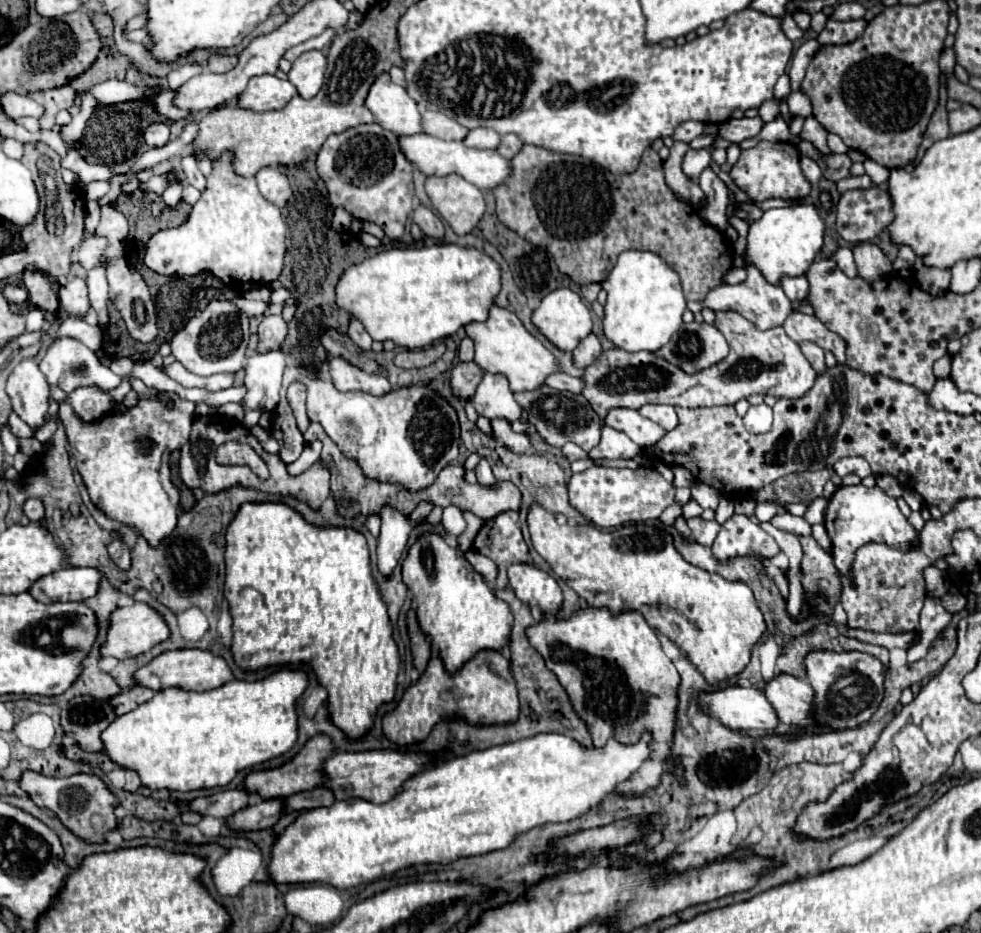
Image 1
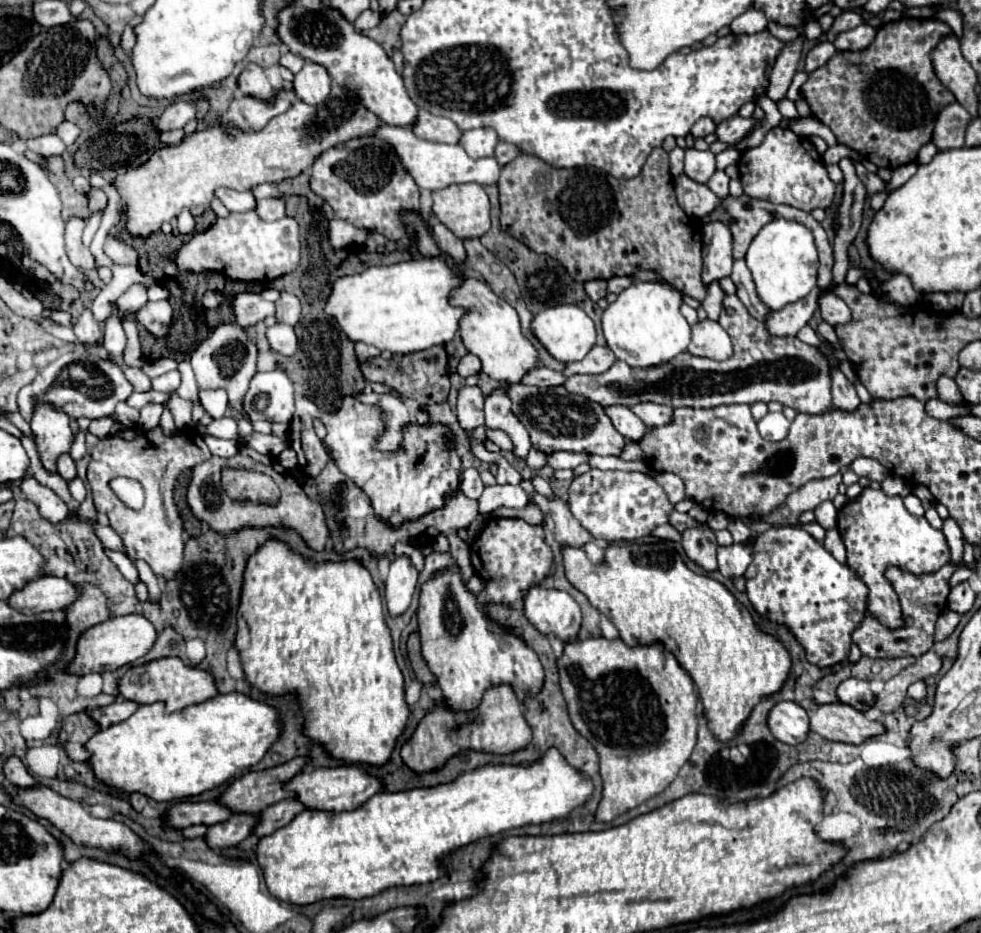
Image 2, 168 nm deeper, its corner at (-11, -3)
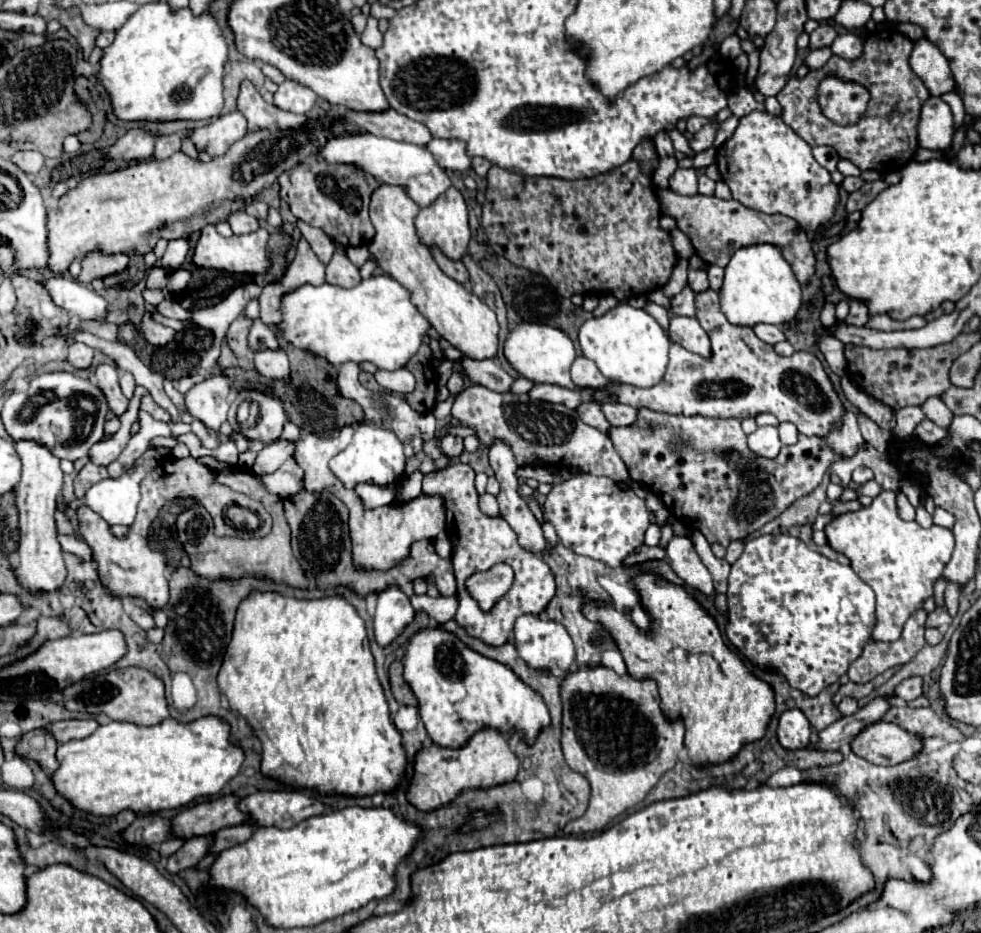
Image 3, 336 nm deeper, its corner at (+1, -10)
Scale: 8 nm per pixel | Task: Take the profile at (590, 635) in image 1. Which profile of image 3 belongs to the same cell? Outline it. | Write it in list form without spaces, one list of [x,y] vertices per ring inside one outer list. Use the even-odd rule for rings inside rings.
[[[581,667],[573,673],[567,673],[561,685],[561,699],[563,699],[563,733],[561,745],[567,765],[585,775],[591,785],[591,799],[589,807],[583,817],[567,823],[565,835],[585,835],[603,831],[609,821],[617,815],[625,813],[627,809],[639,805],[645,795],[655,787],[661,775],[675,767],[677,755],[683,749],[683,723],[681,719],[669,721],[659,709],[659,691],[655,681],[635,681],[633,677],[625,675],[619,677],[613,669],[607,667]]]

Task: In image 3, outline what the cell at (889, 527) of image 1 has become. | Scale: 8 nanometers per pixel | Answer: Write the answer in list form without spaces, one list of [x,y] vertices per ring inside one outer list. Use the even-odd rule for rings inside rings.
[[[881,491],[869,507],[843,513],[825,527],[829,545],[851,559],[853,571],[877,595],[875,641],[897,641],[901,637],[909,615],[933,595],[933,585],[949,563],[955,543],[951,529],[939,525],[925,529],[917,521],[903,521],[895,497],[895,491]]]

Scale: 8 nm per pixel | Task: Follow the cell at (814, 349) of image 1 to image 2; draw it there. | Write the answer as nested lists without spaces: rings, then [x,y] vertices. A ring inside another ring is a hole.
[[[837,366],[831,368],[831,394],[833,394],[833,408],[839,408],[839,410],[851,412],[861,402],[853,384],[847,380],[847,376]]]

